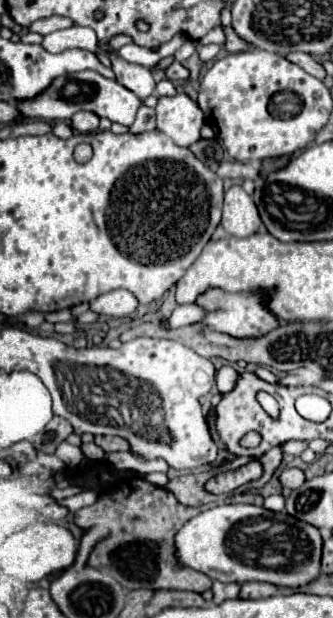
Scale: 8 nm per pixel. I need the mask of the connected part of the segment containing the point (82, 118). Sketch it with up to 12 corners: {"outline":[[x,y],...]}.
{"outline":[[92,111],[72,115],[78,133],[98,131],[98,115]]}

